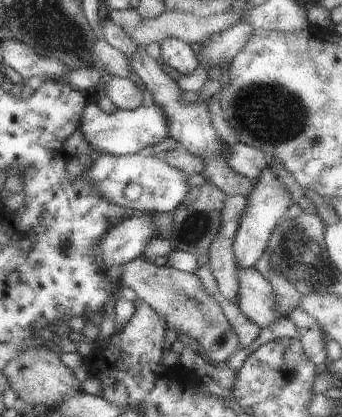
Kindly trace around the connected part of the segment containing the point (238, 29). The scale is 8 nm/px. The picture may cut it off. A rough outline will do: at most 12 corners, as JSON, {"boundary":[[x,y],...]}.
{"boundary":[[238,22],[202,45],[200,63],[224,68],[255,35]]}

